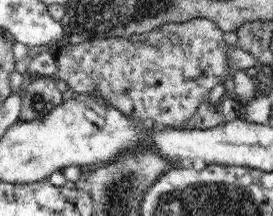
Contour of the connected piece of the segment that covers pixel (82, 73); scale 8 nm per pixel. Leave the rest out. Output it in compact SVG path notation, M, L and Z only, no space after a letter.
M194 17L189 19L189 21L169 22L158 25L155 29L148 31L146 40L143 42L131 42L127 38L116 39L113 37L99 40L84 40L76 45L64 45L56 53L54 53L54 56L59 70L57 77L61 81L65 81L65 83L67 83L67 85L69 85L69 87L79 95L98 95L101 99L104 99L104 101L106 101L109 105L117 109L117 111L124 113L127 117L134 118L138 121L149 121L151 123L181 129L185 127L185 123L187 123L187 121L189 121L189 119L197 113L199 105L203 103L203 99L205 99L205 97L208 97L209 91L211 91L215 85L223 84L226 79L229 79L229 77L231 77L231 79L235 82L236 91L238 92L240 99L242 99L240 103L247 103L249 99L252 99L255 84L251 81L247 69L239 68L238 70L235 69L234 71L231 71L229 59L227 58L229 57L229 46L230 45L227 44L227 41L225 40L225 32L221 29L221 26L217 25L213 22L213 20L207 17Z

